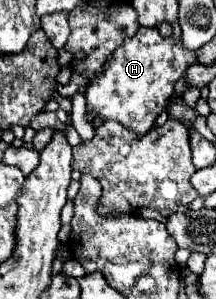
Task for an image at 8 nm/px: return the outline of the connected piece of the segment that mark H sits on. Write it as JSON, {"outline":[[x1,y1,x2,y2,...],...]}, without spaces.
{"outline":[[141,26,137,36,125,40,111,54,111,60,107,60,107,64,103,66,103,72,99,74,99,78,89,82,89,86,85,90,89,114,85,118,89,122,95,122,95,120,117,120,117,122,121,122,123,126,131,128,137,134,149,132,153,128,153,124,155,124,155,118,163,112,165,102,173,96,175,82,185,76,185,72,187,72,187,68,191,64,197,64,197,50,187,50,183,46,181,38,175,38,175,36,163,38,157,28,143,28]]}

